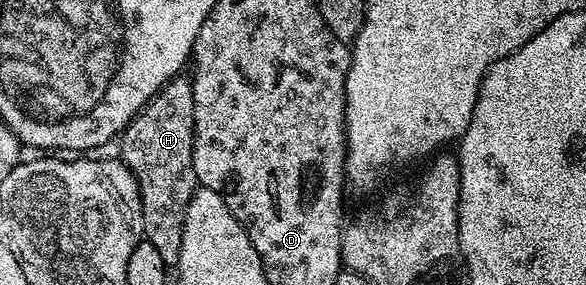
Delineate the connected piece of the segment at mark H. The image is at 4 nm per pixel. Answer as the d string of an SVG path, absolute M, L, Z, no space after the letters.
M188 76L172 77L164 87L149 100L149 104L125 126L120 134L120 160L133 172L137 186L141 192L143 207L144 240L159 251L163 263L167 267L176 266L181 250L181 240L185 230L185 212L195 190L199 188L195 167L193 166L193 116L195 115L195 99L193 98L193 82Z

